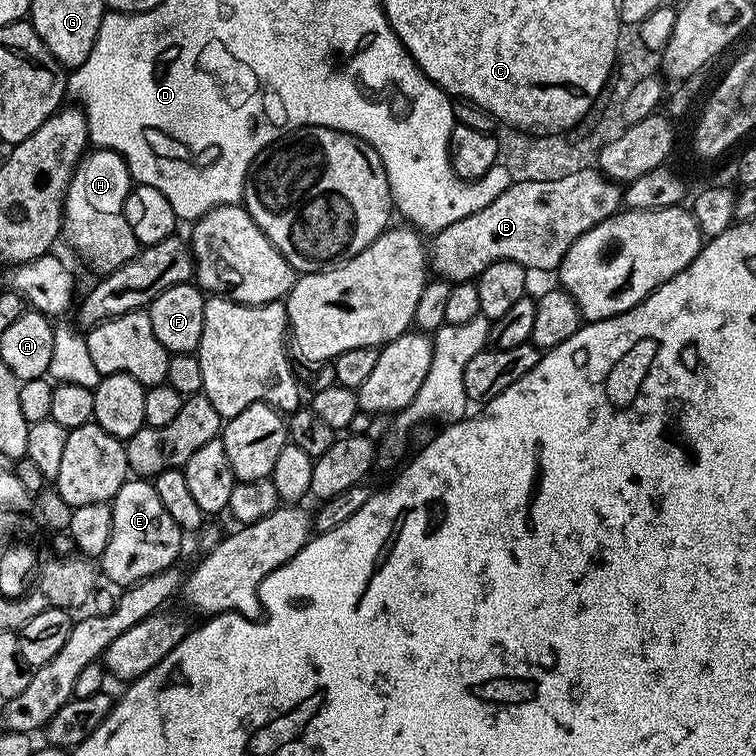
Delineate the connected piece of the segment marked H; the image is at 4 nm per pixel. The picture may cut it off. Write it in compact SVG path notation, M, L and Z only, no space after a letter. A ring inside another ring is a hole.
M96 148L93 153L93 156L81 156L72 172L68 192L64 195L62 236L96 274L103 274L134 259L142 246L134 238L134 230L130 230L130 222L126 222L123 213L124 199L134 186L126 162L109 148Z

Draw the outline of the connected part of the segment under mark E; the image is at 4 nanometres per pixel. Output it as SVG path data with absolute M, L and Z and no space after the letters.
M129 478L110 501L112 506L112 529L110 542L102 557L102 572L119 586L136 584L142 578L158 574L177 563L176 555L180 552L180 528L166 514L162 498L158 498L155 483L148 478Z

